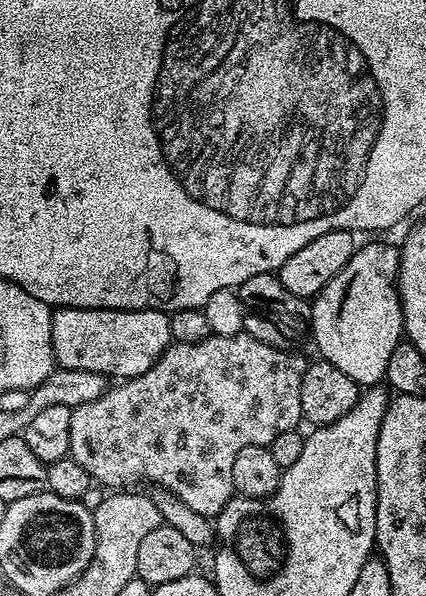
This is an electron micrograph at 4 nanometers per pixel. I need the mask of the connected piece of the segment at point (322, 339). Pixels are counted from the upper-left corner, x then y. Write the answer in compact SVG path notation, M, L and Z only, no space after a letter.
M368 241L359 246L356 254L350 259L350 263L346 263L346 267L342 267L342 271L338 271L338 275L334 275L334 279L330 283L326 283L317 297L311 302L312 306L312 324L310 326L311 340L316 340L316 349L321 358L331 363L334 367L338 367L338 371L346 371L346 375L350 375L350 379L354 379L357 385L361 387L376 387L386 378L386 363L390 363L390 355L394 352L394 347L398 347L398 343L404 337L404 316L402 315L402 303L400 302L400 290L398 288L398 270L400 267L400 250L394 244L387 245L384 241Z

